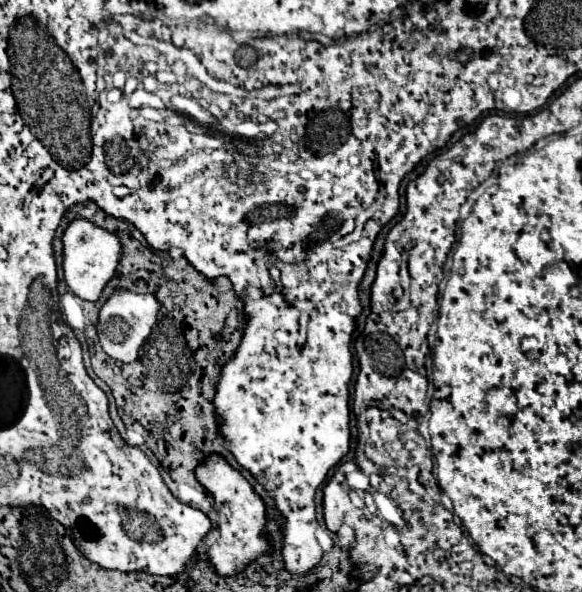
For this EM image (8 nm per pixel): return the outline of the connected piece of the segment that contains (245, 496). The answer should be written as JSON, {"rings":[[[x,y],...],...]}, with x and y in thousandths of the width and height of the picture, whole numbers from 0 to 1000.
{"rings":[[[363,767],[352,784],[338,787],[338,807],[342,814],[366,834],[369,855],[376,861],[376,895],[380,895],[380,912],[373,912],[369,922],[359,929],[359,949],[369,956],[373,970],[380,973],[404,973],[418,966],[418,959],[435,949],[442,939],[466,932],[462,912],[448,905],[448,895],[455,892],[455,851],[452,845],[435,831],[431,818],[407,797],[400,794],[383,770]]]}

